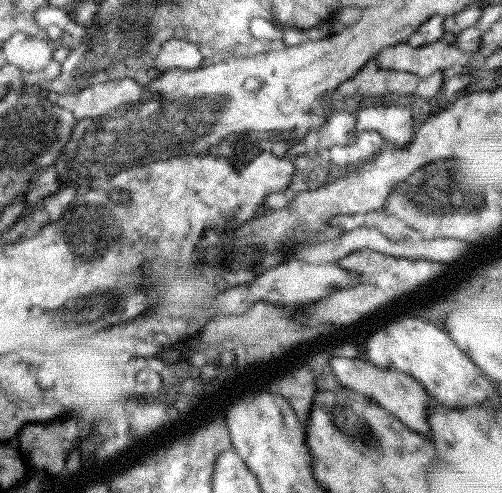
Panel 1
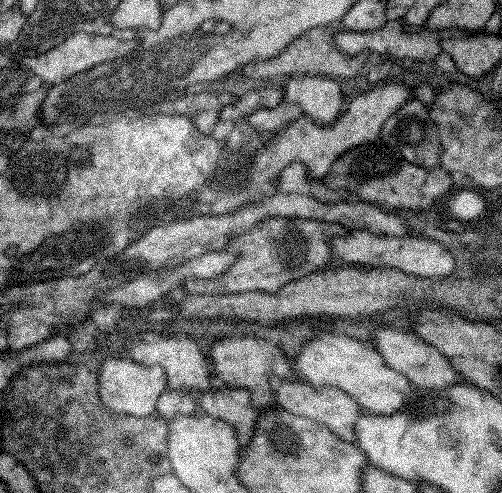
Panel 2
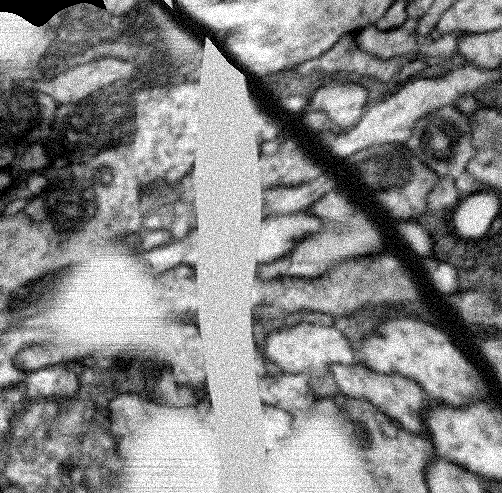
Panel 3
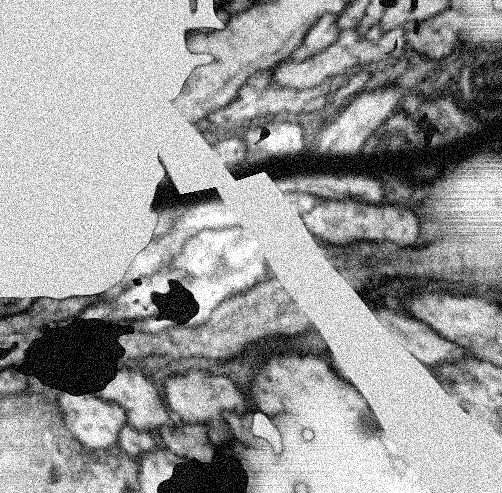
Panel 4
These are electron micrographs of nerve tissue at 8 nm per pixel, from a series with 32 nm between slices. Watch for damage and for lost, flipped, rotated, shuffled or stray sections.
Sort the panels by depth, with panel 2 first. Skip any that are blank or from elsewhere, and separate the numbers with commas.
2, 4, 3, 1

